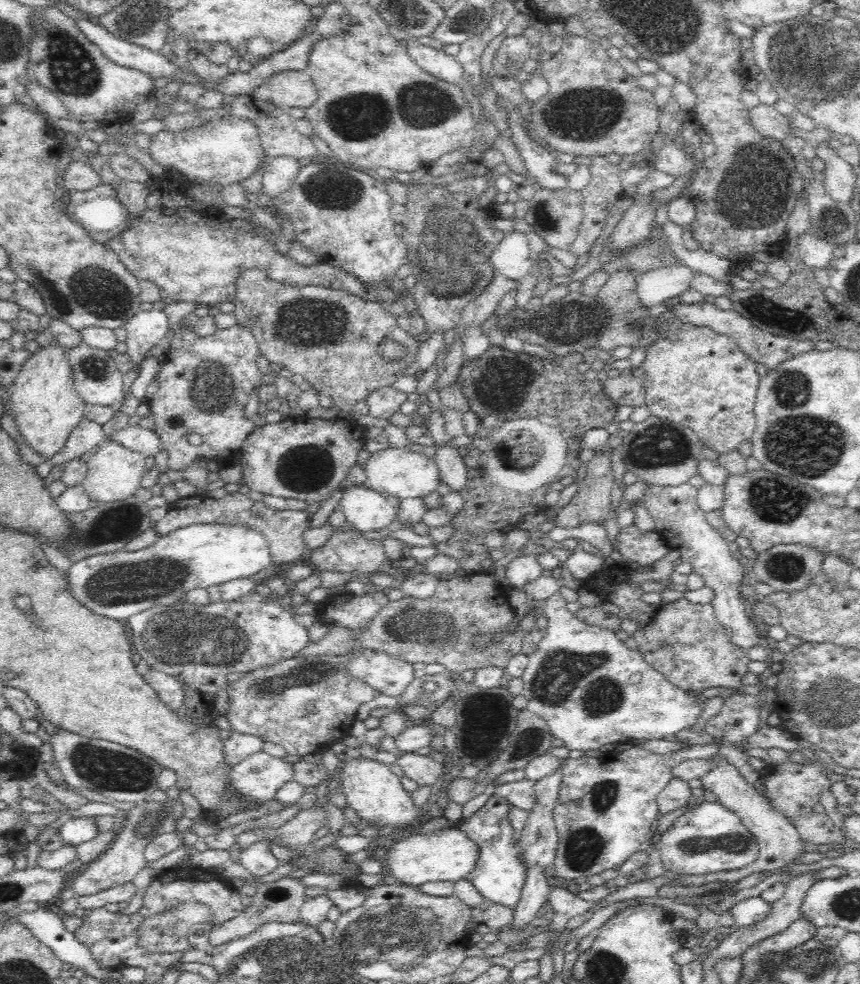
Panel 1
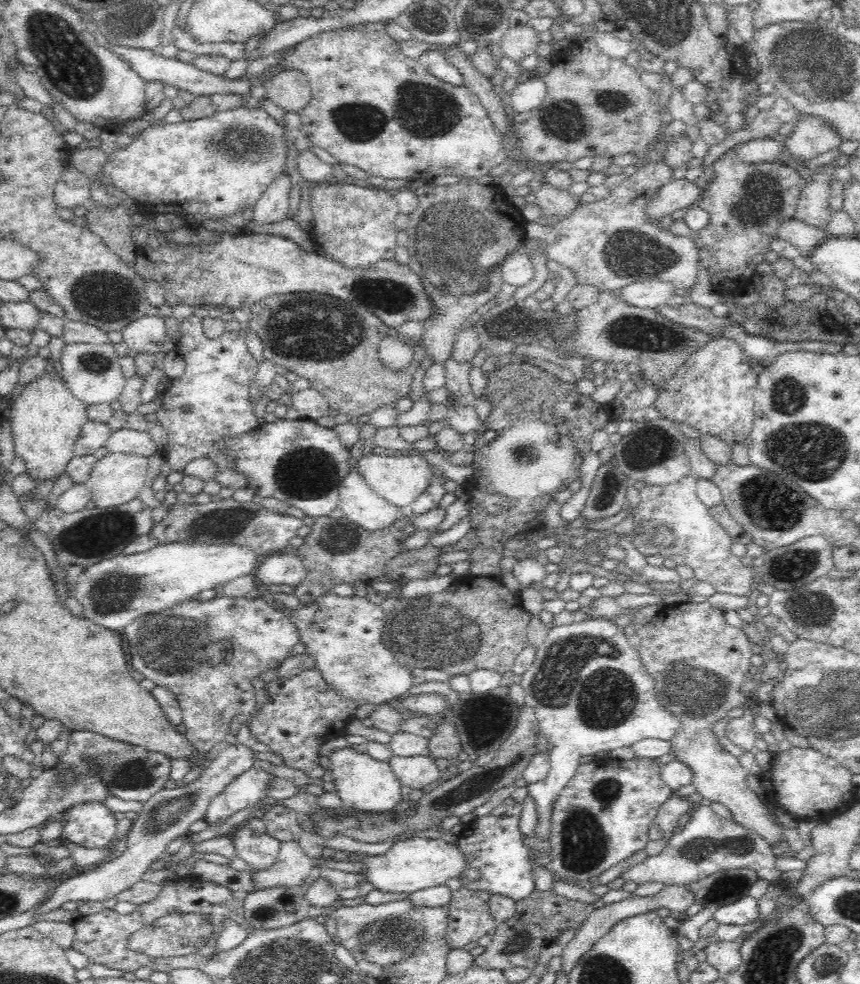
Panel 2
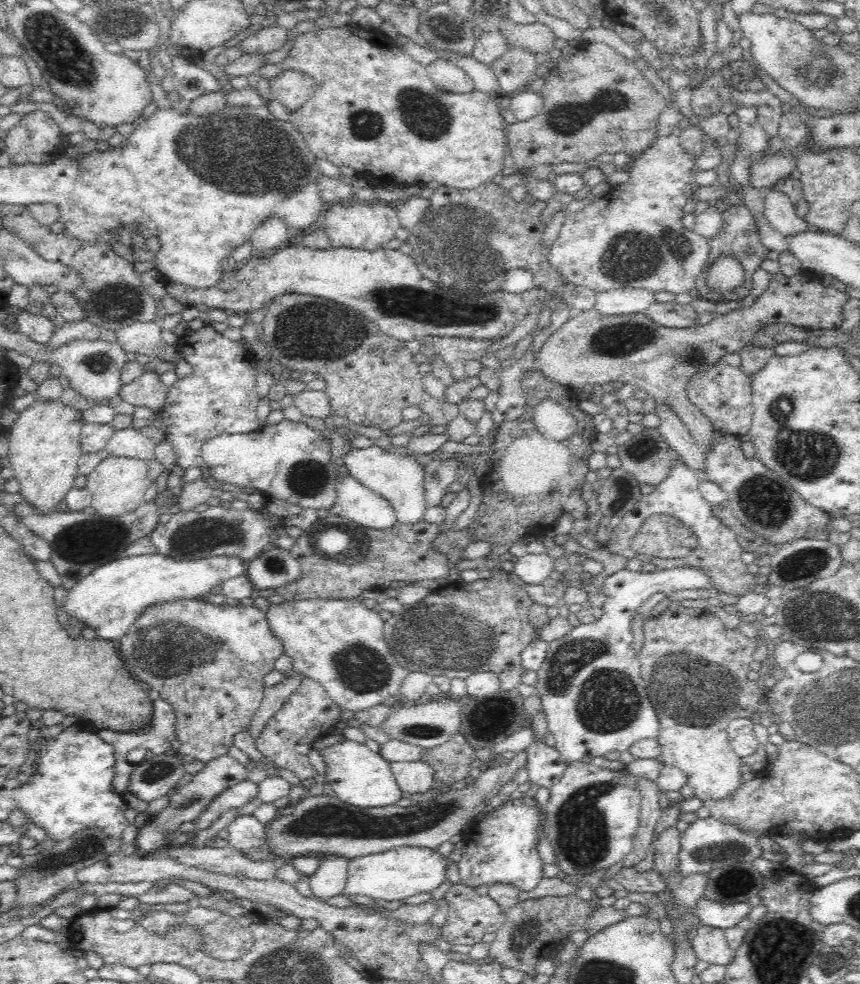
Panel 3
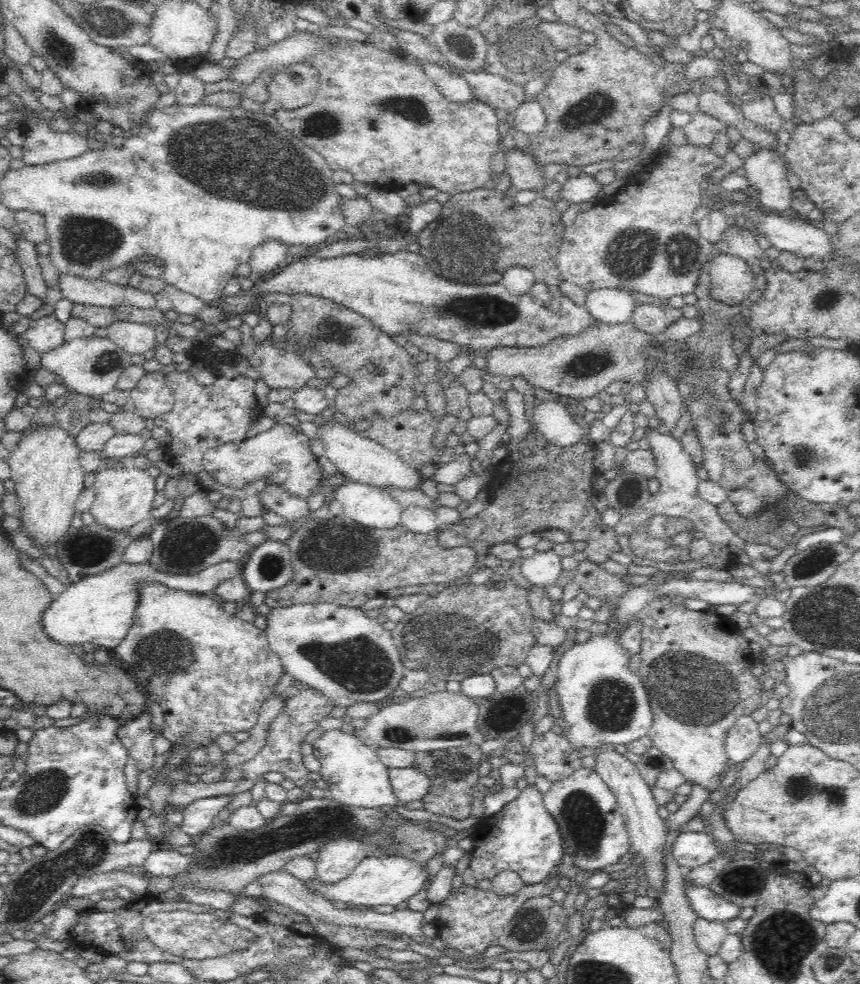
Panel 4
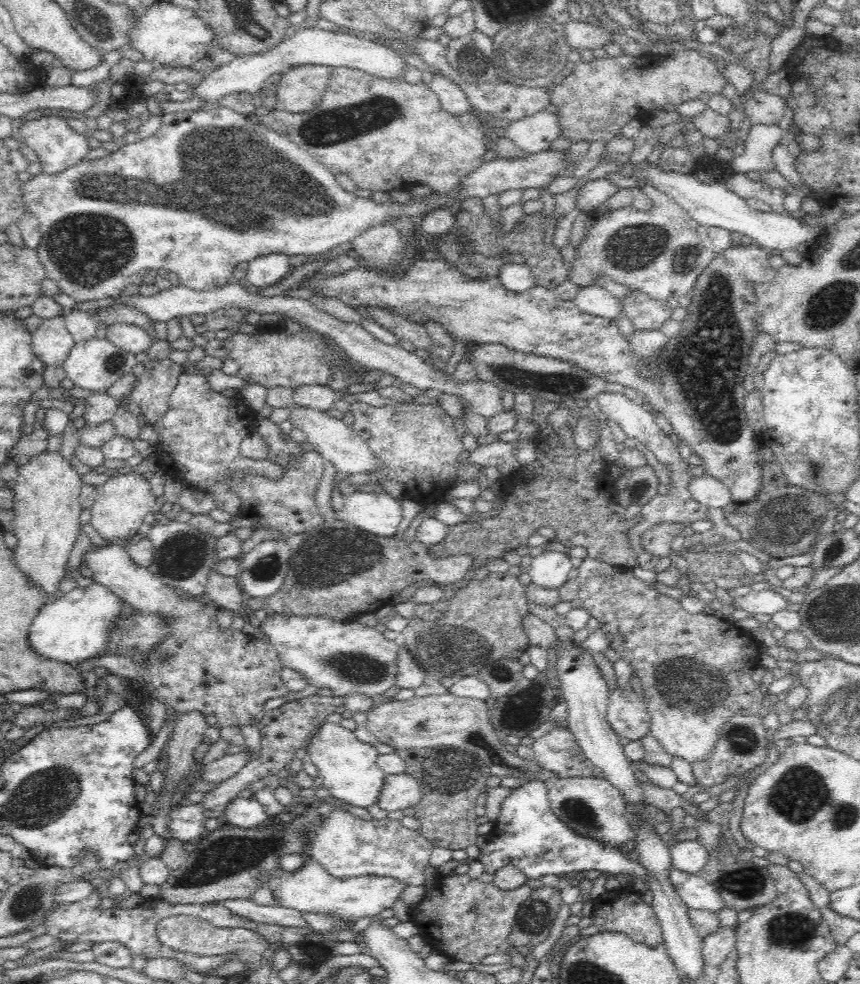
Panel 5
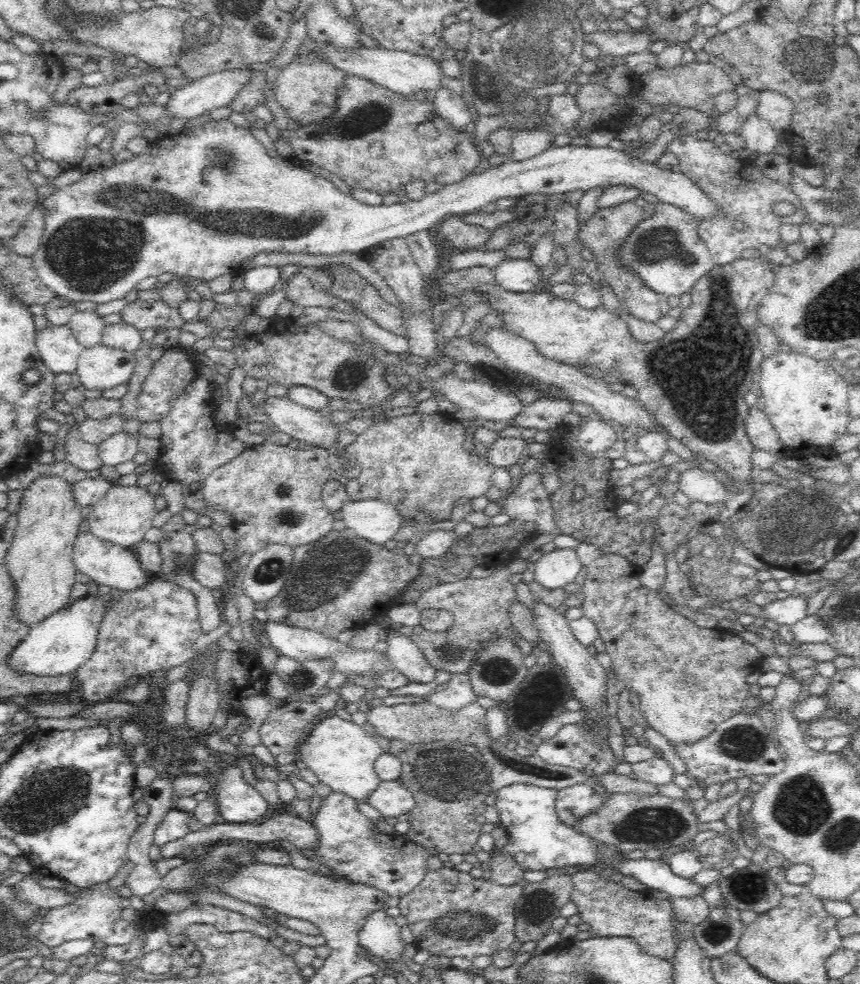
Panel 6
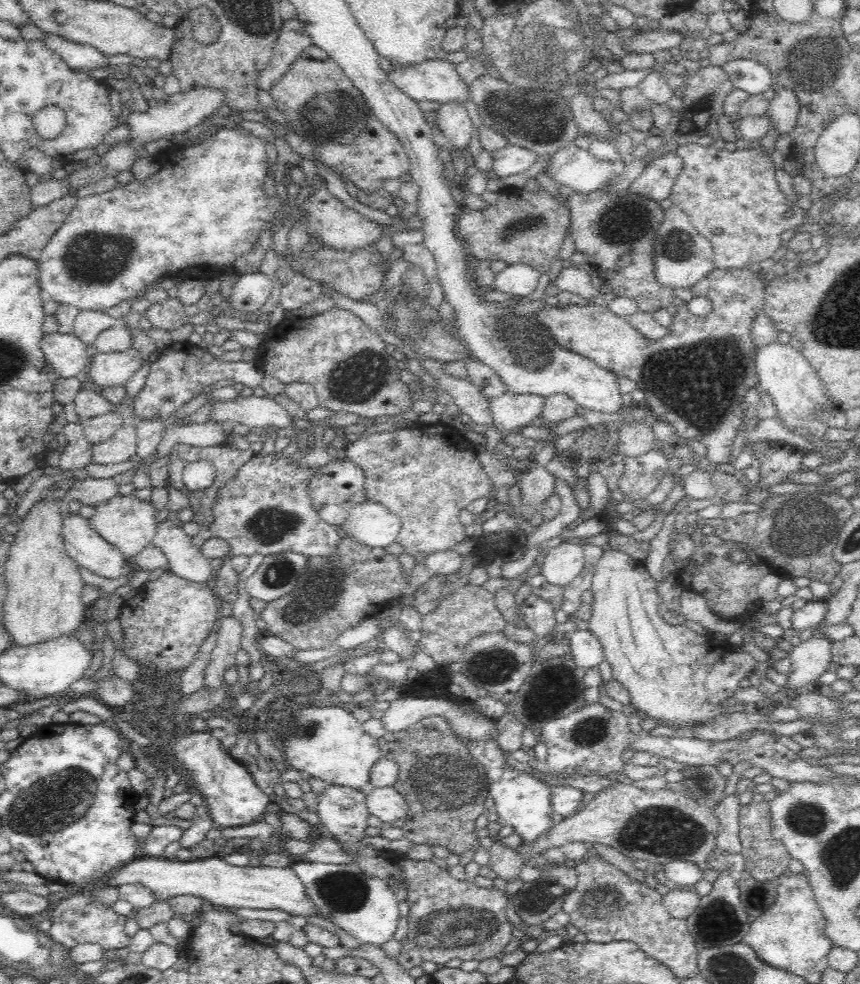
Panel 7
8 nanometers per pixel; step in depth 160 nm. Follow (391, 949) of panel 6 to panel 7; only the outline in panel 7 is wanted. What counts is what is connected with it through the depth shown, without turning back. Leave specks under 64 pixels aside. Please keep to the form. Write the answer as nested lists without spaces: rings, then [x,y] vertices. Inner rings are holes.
[[[304,859],[296,861],[290,868],[300,879],[307,898],[319,914],[354,937],[360,945],[381,946],[393,939],[400,917],[400,902],[386,880],[366,875],[359,866],[304,862]]]

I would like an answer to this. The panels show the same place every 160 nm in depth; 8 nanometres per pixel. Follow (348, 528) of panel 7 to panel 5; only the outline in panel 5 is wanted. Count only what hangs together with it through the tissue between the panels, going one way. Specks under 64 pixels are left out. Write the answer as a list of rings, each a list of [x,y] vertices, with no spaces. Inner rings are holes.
[[[361,489],[344,496],[345,521],[374,536],[394,536],[403,512],[400,503],[380,489]]]

